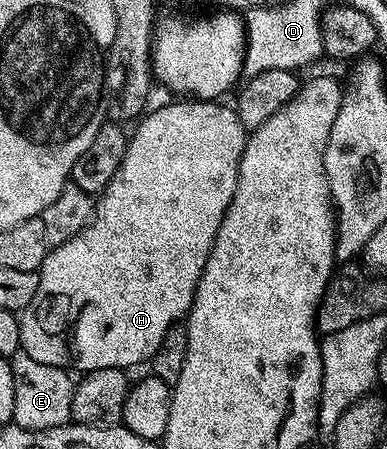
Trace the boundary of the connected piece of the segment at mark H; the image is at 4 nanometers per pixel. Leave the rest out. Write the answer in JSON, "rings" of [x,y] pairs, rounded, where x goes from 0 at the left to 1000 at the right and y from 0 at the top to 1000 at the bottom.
{"rings":[[[439,225],[421,243],[382,249],[351,276],[357,283],[346,287],[344,301],[339,292],[331,303],[323,347],[297,394],[287,394],[287,403],[248,445],[238,494],[222,499],[209,517],[183,528],[168,543],[134,552],[127,570],[111,581],[101,606],[101,644],[90,644],[80,679],[70,679],[49,702],[54,780],[70,786],[70,795],[90,795],[90,804],[111,804],[111,813],[165,817],[199,831],[300,817],[336,822],[333,817],[370,806],[372,800],[375,806],[393,802],[401,777],[411,777],[429,742],[486,704],[504,661],[504,644],[514,635],[514,617],[545,563],[545,546],[556,546],[566,501],[597,457],[597,439],[612,419],[618,359],[628,350],[638,307],[633,281],[618,269],[610,245],[599,236],[579,238],[576,232],[571,225]]]}

